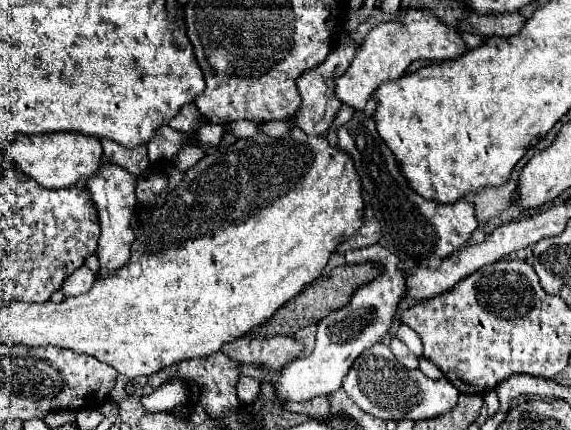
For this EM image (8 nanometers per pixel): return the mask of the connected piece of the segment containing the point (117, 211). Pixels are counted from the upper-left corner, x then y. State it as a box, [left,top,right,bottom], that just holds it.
[86,164,138,278]

